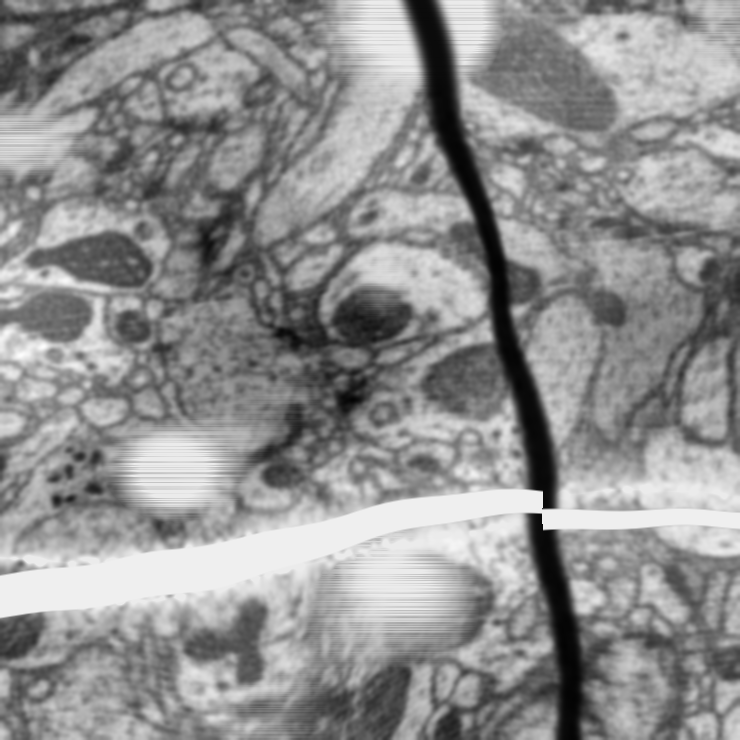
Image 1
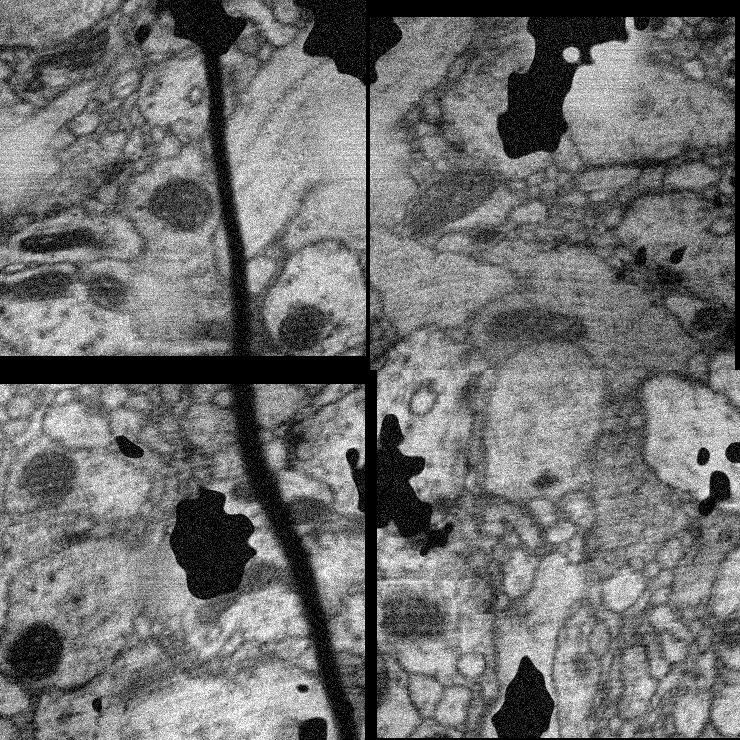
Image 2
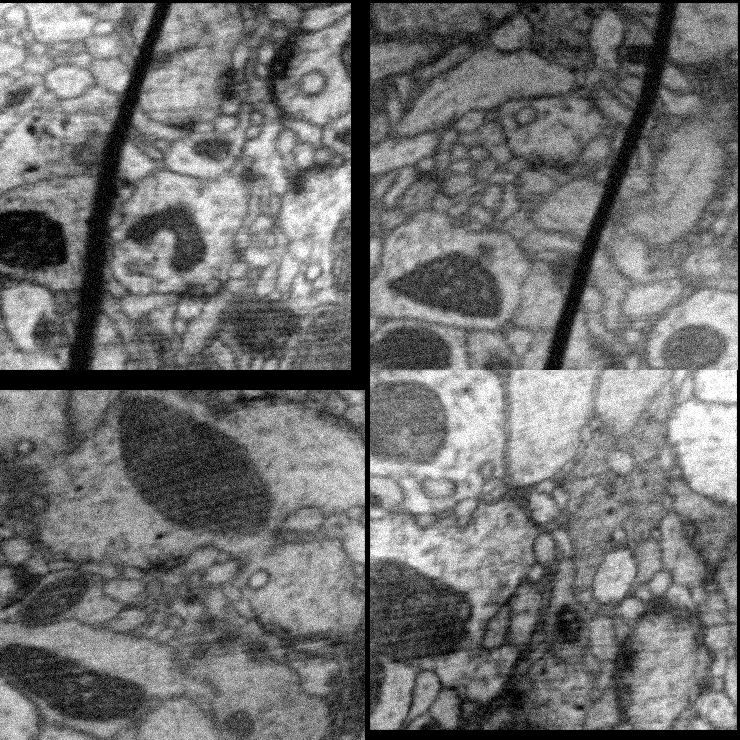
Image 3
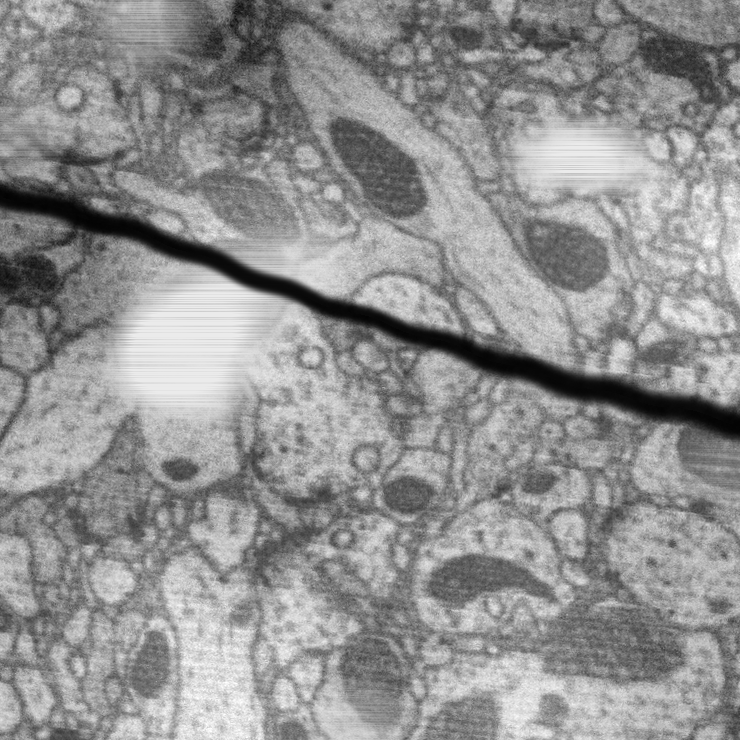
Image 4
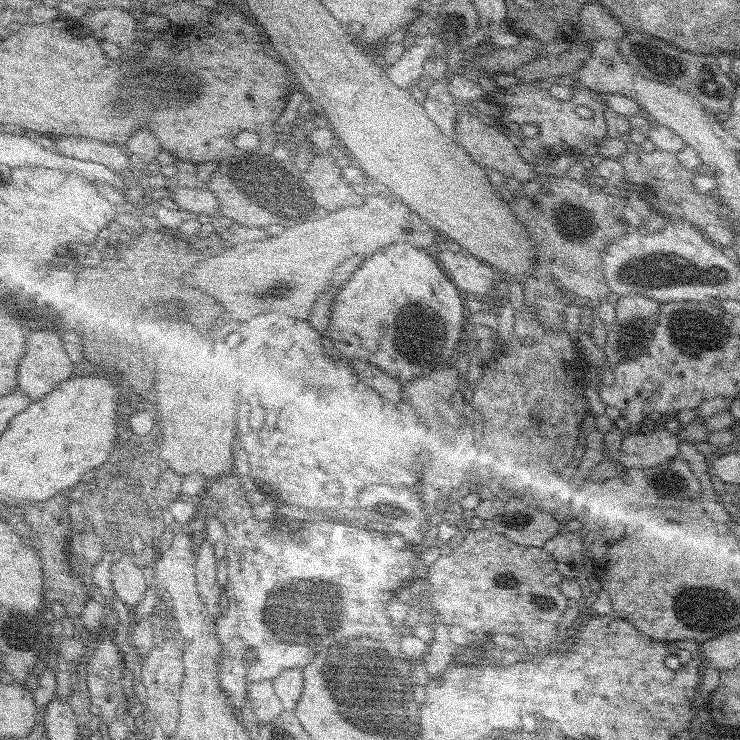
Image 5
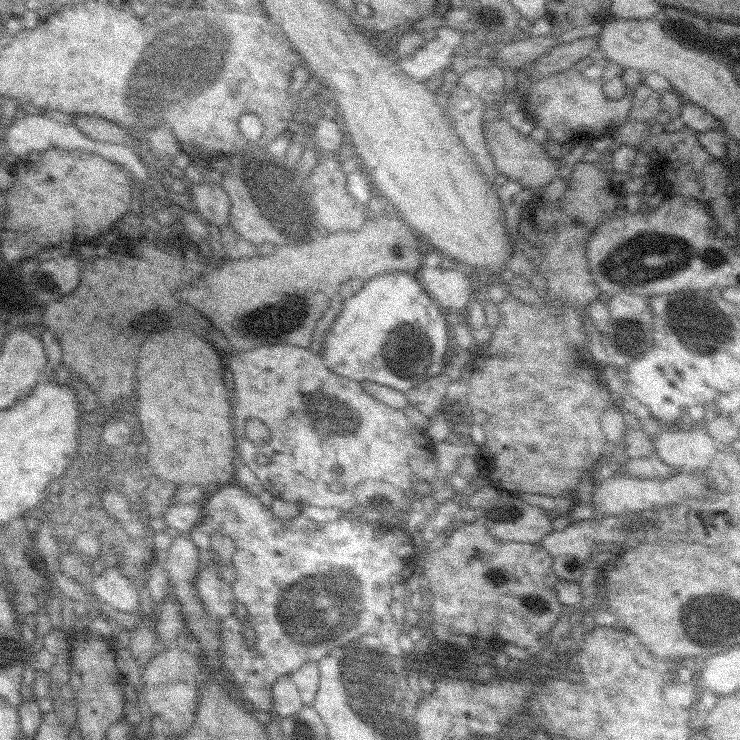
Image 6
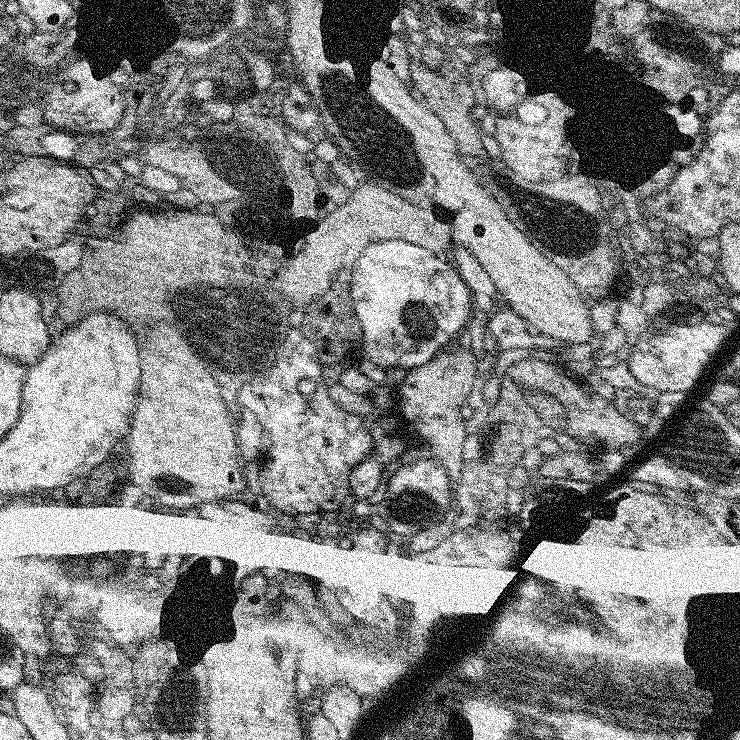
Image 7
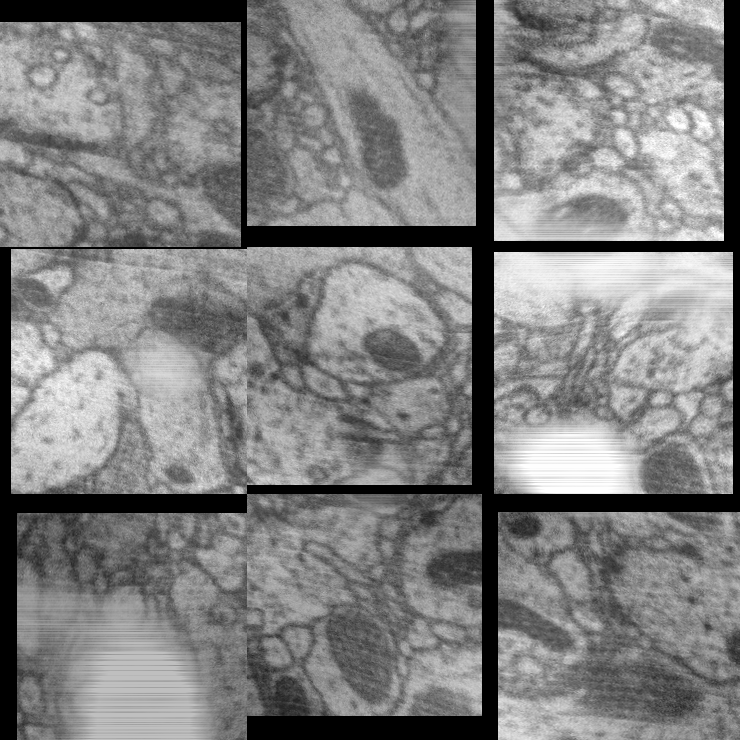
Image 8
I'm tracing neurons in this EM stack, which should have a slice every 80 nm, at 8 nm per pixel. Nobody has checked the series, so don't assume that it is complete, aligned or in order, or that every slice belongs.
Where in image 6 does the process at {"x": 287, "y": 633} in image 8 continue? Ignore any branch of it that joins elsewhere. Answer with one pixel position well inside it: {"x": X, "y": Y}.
{"x": 308, "y": 679}

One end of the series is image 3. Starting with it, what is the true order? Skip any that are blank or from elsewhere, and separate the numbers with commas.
3, 1, 6, 5, 2, 8, 4, 7

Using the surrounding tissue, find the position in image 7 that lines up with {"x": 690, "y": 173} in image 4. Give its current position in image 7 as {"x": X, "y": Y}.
{"x": 691, "y": 157}

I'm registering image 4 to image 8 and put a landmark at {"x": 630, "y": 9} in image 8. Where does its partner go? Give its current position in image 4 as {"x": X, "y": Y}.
{"x": 620, "y": 26}

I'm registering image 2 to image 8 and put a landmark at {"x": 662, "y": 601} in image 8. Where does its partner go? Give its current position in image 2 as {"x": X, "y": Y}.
{"x": 105, "y": 595}

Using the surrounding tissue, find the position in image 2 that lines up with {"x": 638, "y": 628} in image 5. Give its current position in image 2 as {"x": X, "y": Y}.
{"x": 102, "y": 671}

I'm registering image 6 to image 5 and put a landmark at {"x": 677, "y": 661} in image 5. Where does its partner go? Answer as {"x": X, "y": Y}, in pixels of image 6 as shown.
{"x": 678, "y": 679}

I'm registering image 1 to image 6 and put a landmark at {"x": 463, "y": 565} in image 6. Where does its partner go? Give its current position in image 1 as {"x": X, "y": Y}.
{"x": 294, "y": 595}

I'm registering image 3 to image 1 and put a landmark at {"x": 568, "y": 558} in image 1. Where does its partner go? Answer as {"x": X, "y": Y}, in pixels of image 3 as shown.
{"x": 608, "y": 529}

